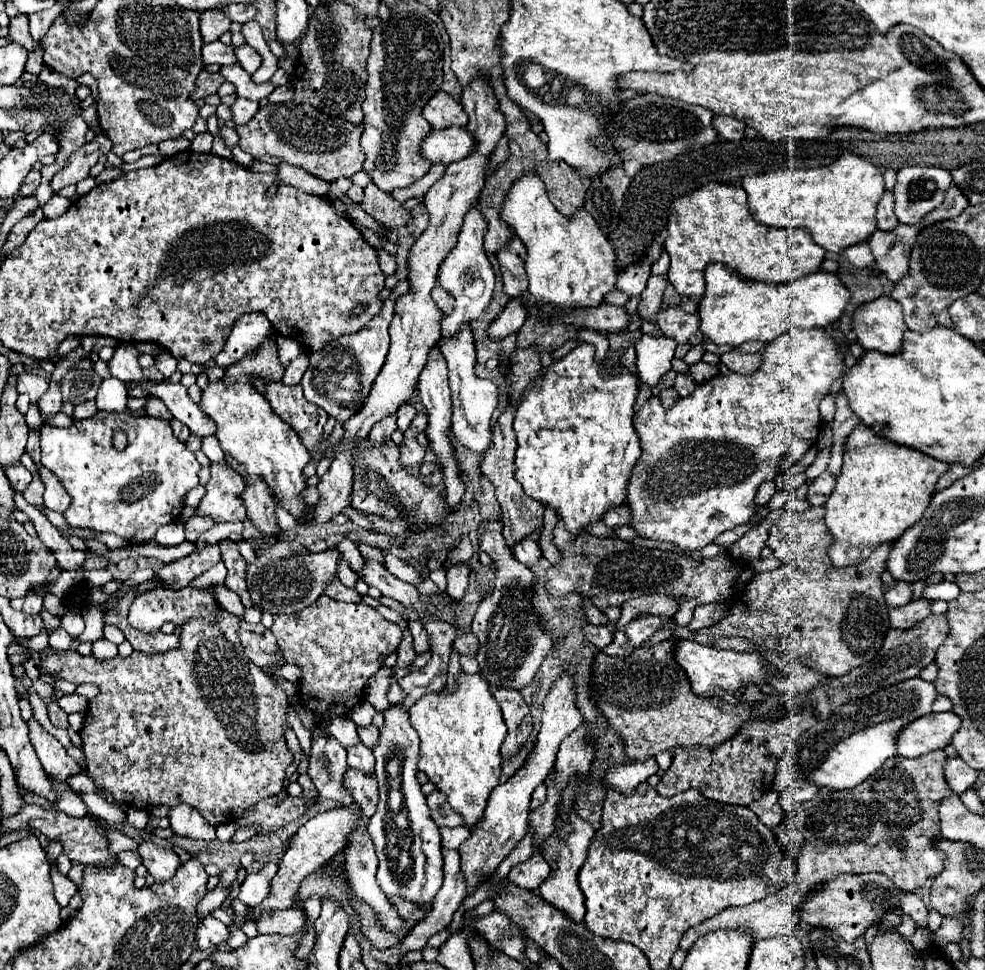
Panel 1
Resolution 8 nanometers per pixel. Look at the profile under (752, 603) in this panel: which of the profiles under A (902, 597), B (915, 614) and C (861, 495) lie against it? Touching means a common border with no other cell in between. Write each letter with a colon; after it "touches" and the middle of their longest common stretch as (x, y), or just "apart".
A: touches (885, 600)
B: touches (889, 618)
C: touches (832, 543)

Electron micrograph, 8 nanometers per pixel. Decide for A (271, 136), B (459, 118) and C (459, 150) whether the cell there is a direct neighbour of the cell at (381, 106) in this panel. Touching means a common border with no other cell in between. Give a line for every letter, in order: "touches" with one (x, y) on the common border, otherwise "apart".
A: touches (361, 147)
B: touches (425, 105)
C: touches (424, 154)

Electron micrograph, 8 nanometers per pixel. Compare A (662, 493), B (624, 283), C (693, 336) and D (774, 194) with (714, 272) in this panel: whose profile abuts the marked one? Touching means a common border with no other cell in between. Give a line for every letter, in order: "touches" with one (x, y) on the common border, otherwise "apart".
A: touches (798, 328)
B: apart
C: touches (699, 325)
D: apart

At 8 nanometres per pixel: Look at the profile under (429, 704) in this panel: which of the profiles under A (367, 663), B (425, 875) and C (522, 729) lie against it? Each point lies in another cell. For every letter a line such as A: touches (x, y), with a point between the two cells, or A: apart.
A: apart
B: touches (418, 738)
C: touches (503, 719)

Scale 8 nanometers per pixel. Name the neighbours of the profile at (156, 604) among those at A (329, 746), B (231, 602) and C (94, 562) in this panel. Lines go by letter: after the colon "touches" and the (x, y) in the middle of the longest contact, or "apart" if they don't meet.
A: apart
B: touches (216, 599)
C: apart

